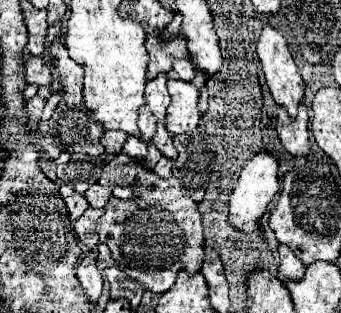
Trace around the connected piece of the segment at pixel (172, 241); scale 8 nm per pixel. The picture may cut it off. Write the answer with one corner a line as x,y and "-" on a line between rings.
133,162
119,166
109,164
107,170
121,176
127,182
125,186
137,184
141,190
137,200
121,200
111,196
105,206
105,214
97,224
99,242
111,248
117,268
157,294
167,292
175,284
179,270
187,270
189,274
199,272
205,260
201,214
195,202
181,194
179,180
175,176
167,180
159,178
141,164
133,166

